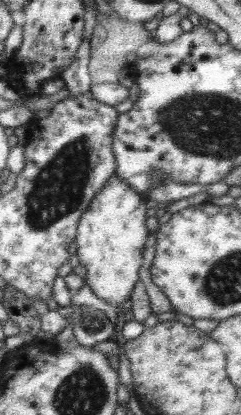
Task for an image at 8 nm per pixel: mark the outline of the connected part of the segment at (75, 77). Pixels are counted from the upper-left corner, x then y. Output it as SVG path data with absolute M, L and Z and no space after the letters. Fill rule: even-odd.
M82 41L73 62L59 76L67 86L71 97L85 95L92 87L90 72L88 71L91 51L90 41Z

